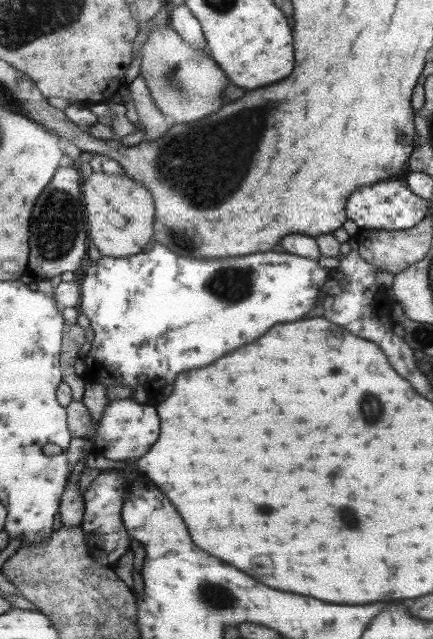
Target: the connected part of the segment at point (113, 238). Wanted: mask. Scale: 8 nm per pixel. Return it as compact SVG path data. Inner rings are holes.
M93 172L83 184L83 194L86 197L87 214L90 218L91 242L102 256L125 258L143 252L154 236L154 223L157 222L157 205L149 189L126 175L114 176ZM115 212L117 222L121 220L119 214L127 218L124 228L111 224Z

